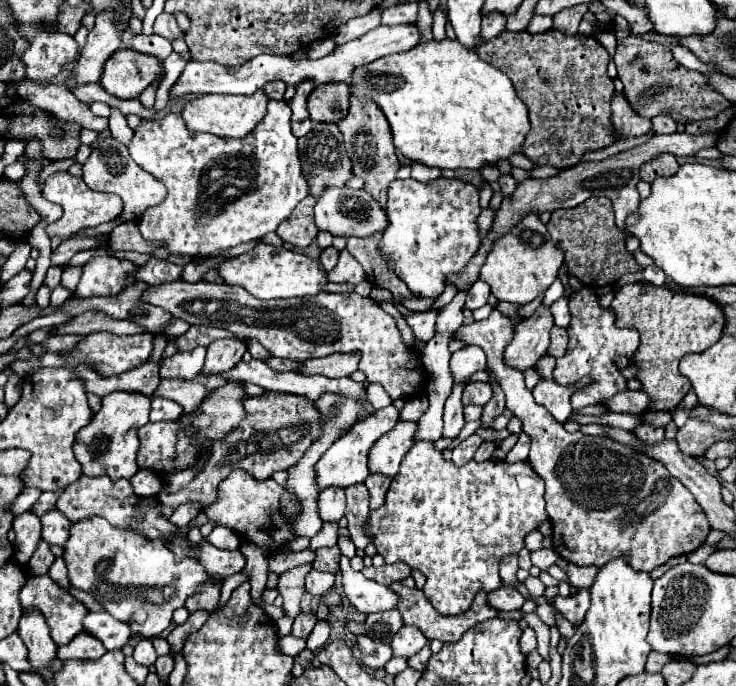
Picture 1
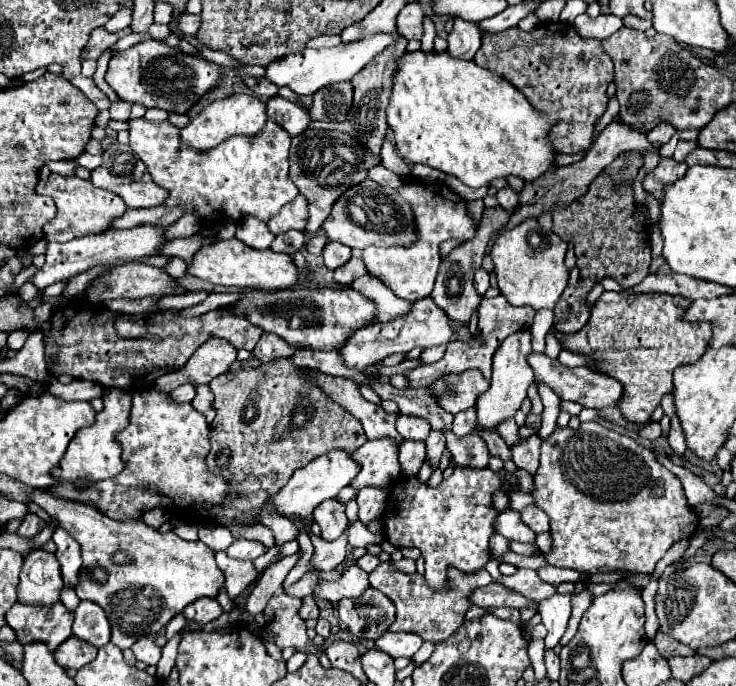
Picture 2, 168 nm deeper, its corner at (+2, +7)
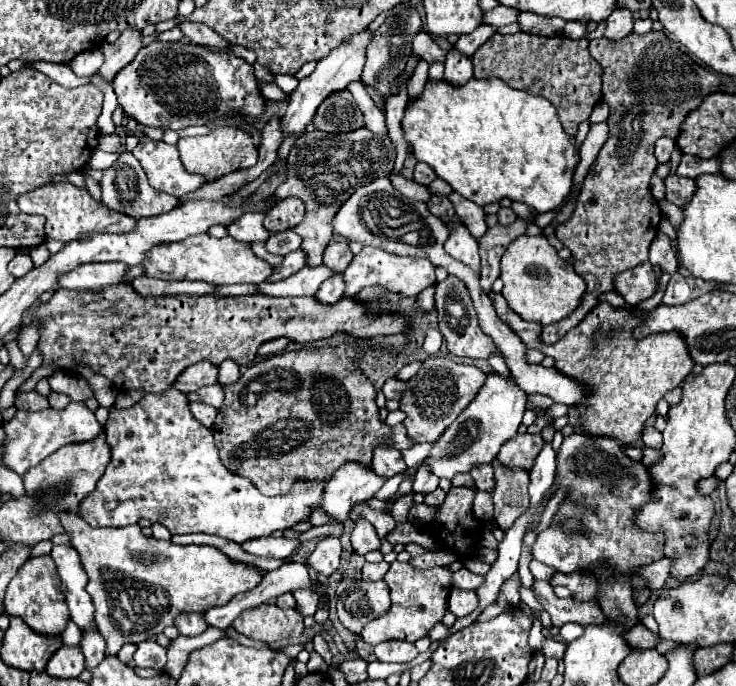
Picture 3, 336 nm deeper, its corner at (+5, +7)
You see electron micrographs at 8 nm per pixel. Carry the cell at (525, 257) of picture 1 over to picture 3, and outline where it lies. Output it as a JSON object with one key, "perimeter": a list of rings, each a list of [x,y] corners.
{"perimeter":[[[543,234],[519,236],[515,244],[507,248],[501,258],[501,280],[505,282],[501,294],[509,308],[523,320],[539,322],[541,326],[567,318],[581,304],[581,296],[585,294],[583,278],[575,274],[571,262],[557,256],[557,250]]]}

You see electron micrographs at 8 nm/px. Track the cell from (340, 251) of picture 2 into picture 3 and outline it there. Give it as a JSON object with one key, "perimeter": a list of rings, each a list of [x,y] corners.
{"perimeter":[[[331,242],[329,248],[325,248],[323,264],[329,266],[337,274],[341,274],[349,266],[351,260],[353,260],[353,252],[349,250],[347,242]]]}

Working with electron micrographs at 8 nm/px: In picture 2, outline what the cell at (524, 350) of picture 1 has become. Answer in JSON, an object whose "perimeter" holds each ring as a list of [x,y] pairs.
{"perimeter":[[[530,330],[514,332],[512,336],[508,336],[500,344],[500,348],[494,354],[490,388],[476,402],[476,410],[478,410],[478,426],[476,426],[476,430],[496,428],[500,424],[500,420],[506,420],[506,418],[516,414],[522,400],[526,398],[528,386],[534,382],[534,372],[532,372],[532,368],[528,364],[530,354],[532,354],[532,334],[530,334]]]}

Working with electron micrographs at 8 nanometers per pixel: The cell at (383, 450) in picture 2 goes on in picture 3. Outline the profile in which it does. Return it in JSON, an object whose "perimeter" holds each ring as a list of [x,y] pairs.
{"perimeter":[[[345,464],[335,472],[333,480],[325,484],[323,498],[313,508],[319,508],[327,516],[345,522],[349,518],[351,506],[371,500],[383,484],[385,480],[379,478],[371,468],[361,464]]]}

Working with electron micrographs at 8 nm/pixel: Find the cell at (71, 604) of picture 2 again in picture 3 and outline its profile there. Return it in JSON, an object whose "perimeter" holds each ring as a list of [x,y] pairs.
{"perimeter":[[[69,622],[67,628],[65,628],[65,632],[63,632],[63,644],[67,644],[67,646],[79,646],[79,640],[81,640],[81,630],[73,622]]]}

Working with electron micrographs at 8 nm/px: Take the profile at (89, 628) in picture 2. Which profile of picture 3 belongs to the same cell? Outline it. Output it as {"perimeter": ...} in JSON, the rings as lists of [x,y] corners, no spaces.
{"perimeter":[[[91,632],[89,636],[83,636],[81,652],[85,656],[87,670],[93,670],[101,664],[101,660],[105,658],[105,640],[99,636],[99,632]]]}

